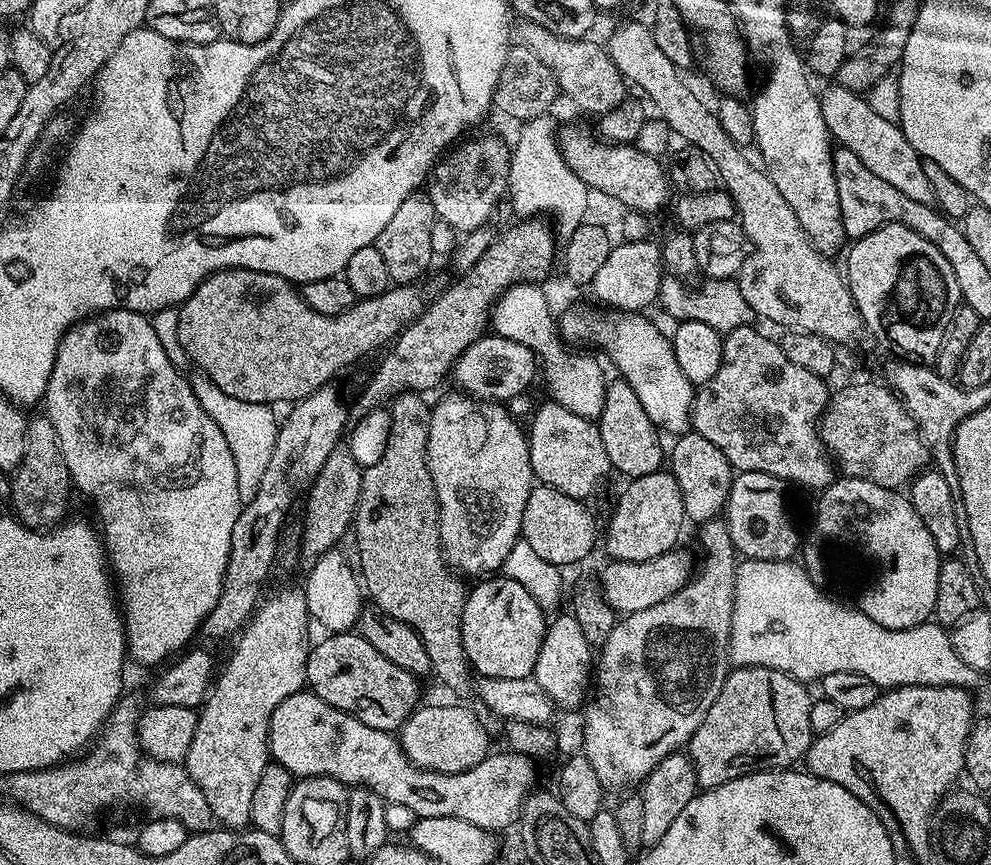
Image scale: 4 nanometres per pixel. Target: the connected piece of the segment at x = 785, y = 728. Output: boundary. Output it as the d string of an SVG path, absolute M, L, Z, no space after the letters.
M733 667L729 671L728 677L724 679L722 690L718 694L718 698L714 702L714 706L710 706L710 710L706 710L706 718L702 718L702 726L698 726L698 730L694 730L691 740L686 745L686 755L692 761L694 770L696 771L696 782L701 789L717 788L726 782L730 782L734 778L746 775L747 772L770 772L773 770L788 770L805 759L808 754L808 748L812 745L814 733L810 726L810 706L812 705L813 693L807 692L805 685L799 680L795 680L793 676L788 676L784 672L779 672L773 668L738 668Z

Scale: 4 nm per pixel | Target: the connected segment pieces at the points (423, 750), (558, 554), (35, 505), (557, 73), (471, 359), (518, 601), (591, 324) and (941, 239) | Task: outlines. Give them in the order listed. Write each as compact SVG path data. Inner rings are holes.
M428 704L417 707L398 732L402 750L412 764L427 772L465 772L490 754L488 732L468 708L460 704Z
M533 487L530 498L526 498L526 510L522 510L521 537L546 562L557 566L576 564L586 559L596 544L596 520L588 506L585 501L570 498L570 494L562 494L562 490Z
M33 415L29 419L26 454L11 481L11 511L27 528L51 530L69 515L68 498L74 494L74 485L70 470L66 470L66 458L62 458L62 450L58 446L58 430L54 430L54 422L50 422L48 415Z
M521 23L519 43L534 50L556 79L556 87L561 93L564 92L581 108L584 112L593 112L596 118L604 113L614 110L626 99L626 81L622 73L616 69L614 62L611 60L607 47L598 45L592 41L592 38L562 38L550 30L546 30L537 24Z
M485 334L472 343L456 360L452 378L455 378L463 393L475 399L507 402L512 396L527 391L535 374L537 377L538 358L535 351L508 338Z
M503 574L473 583L464 598L464 613L460 619L462 646L468 663L480 676L499 680L529 678L538 662L539 648L546 629L545 609L514 578Z
M568 310L558 318L558 330L563 339L589 341L600 346L618 368L621 379L632 386L646 414L657 429L677 436L691 425L695 387L679 369L669 337L658 330L641 313L595 314L592 310ZM612 315L613 318L610 316Z
M837 147L832 154L834 182L838 184L838 206L842 210L842 226L845 237L855 242L866 234L878 230L884 224L901 224L934 242L942 254L954 266L961 266L970 260L968 243L959 227L949 220L943 212L932 204L914 202L908 195L902 194L897 187L890 186L885 179L878 178L873 171L858 160L858 155L844 147Z

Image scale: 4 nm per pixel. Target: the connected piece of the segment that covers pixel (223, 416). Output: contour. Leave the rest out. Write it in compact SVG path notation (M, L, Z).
M203 374L191 377L190 383L194 394L200 399L202 410L214 418L218 430L226 438L226 446L230 446L230 454L234 454L234 466L238 470L238 494L241 501L247 502L258 494L258 485L262 483L262 474L266 474L266 466L270 466L270 458L274 454L278 419L271 407L266 404L242 402L238 398L230 398L230 394L222 394L214 382Z

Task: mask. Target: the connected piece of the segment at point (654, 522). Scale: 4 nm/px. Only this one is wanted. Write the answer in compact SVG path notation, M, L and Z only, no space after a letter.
M661 470L625 483L624 493L616 500L616 509L608 520L608 556L626 562L646 562L673 551L686 525L682 492L671 471Z

